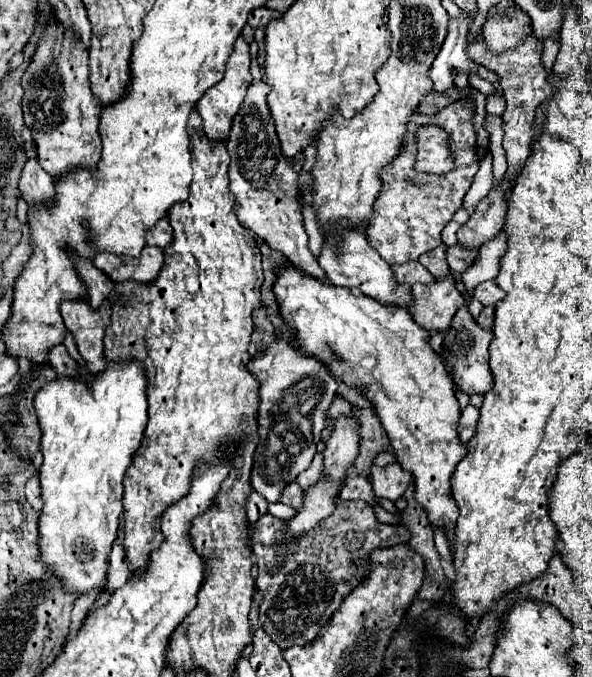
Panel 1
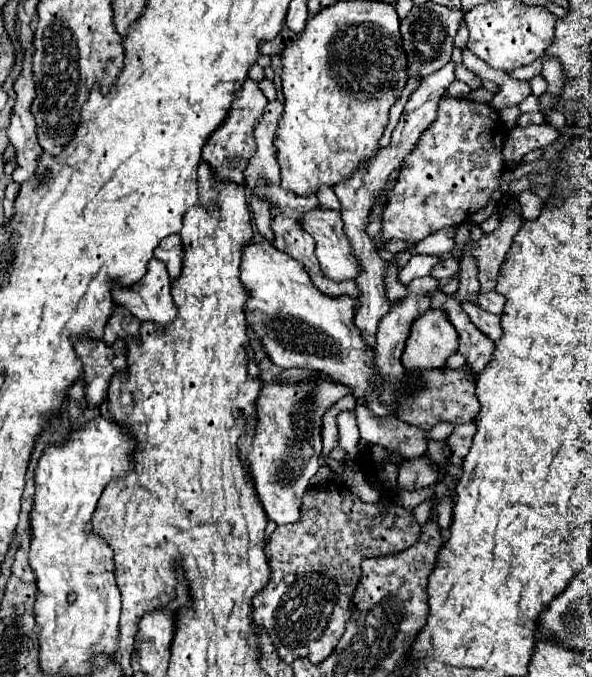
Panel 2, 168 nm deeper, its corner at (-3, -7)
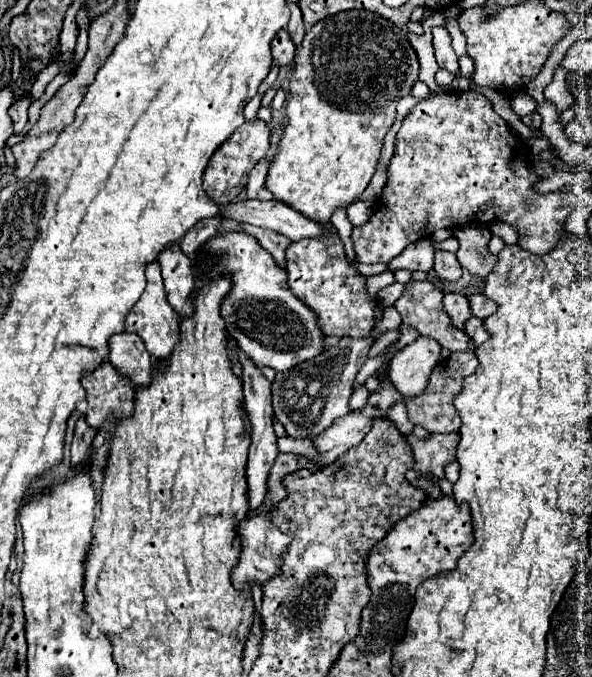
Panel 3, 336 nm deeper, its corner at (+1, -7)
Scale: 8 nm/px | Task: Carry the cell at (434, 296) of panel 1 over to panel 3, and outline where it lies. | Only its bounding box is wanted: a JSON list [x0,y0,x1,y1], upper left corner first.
[389,337,441,397]

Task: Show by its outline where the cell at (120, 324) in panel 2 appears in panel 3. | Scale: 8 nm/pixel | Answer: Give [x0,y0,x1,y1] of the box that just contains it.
[109,333,151,385]

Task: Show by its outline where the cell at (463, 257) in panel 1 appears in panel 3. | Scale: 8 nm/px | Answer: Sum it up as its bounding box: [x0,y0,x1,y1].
[389,239,433,273]

